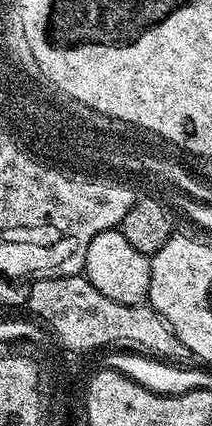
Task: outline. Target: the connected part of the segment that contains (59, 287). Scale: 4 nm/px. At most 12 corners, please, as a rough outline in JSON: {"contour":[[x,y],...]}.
{"contour":[[82,274],[35,279],[28,308],[59,345],[135,344],[191,359],[149,303],[112,302]]}

